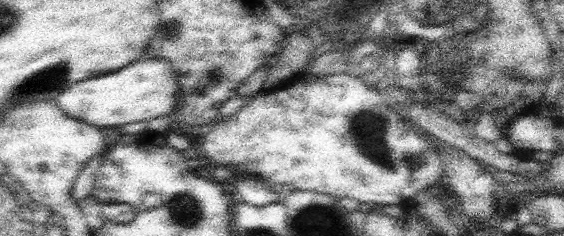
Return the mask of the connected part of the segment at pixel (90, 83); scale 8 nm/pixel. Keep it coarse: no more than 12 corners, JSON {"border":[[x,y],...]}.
{"border":[[141,59],[65,89],[59,108],[102,130],[175,112],[171,63]]}

